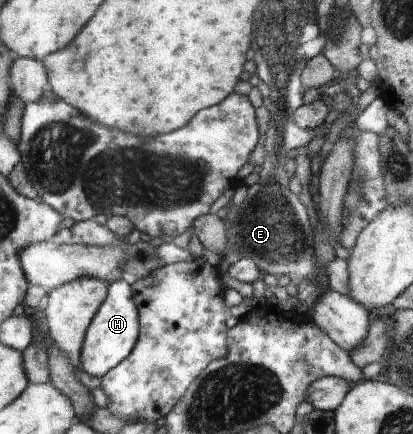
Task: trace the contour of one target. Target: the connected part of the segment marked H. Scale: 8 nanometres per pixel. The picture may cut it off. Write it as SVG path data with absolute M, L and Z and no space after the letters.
M123 277L109 283L106 299L86 331L81 348L80 368L92 377L102 378L119 365L134 349L140 333L138 309L133 301L129 279Z

